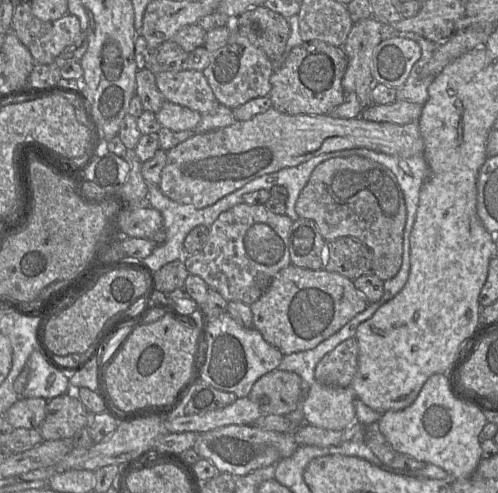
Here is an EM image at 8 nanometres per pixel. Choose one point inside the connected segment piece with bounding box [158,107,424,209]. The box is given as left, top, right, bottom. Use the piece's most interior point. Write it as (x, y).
(206, 167)

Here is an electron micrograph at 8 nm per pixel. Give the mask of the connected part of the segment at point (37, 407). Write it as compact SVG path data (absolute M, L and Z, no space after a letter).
M20 397L5 413L5 419L14 428L35 428L43 422L47 400L41 397Z

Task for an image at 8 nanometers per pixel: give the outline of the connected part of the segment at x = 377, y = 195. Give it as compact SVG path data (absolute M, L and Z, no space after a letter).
M358 155L325 160L311 173L296 201L295 211L300 218L314 221L327 242L338 237L351 237L365 244L373 255L372 273L382 281L392 279L399 272L402 265L407 208L396 176L384 165Z

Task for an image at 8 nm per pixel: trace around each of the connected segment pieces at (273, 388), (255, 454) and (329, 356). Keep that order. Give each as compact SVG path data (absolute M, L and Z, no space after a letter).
M278 369L268 372L254 383L249 398L263 415L286 416L302 400L301 377Z
M229 425L205 433L198 433L193 450L209 460L221 473L246 475L254 470L277 464L290 457L298 448L293 432L276 432L256 426Z
M349 338L327 353L316 365L315 380L328 387L348 388L358 370L358 342Z

